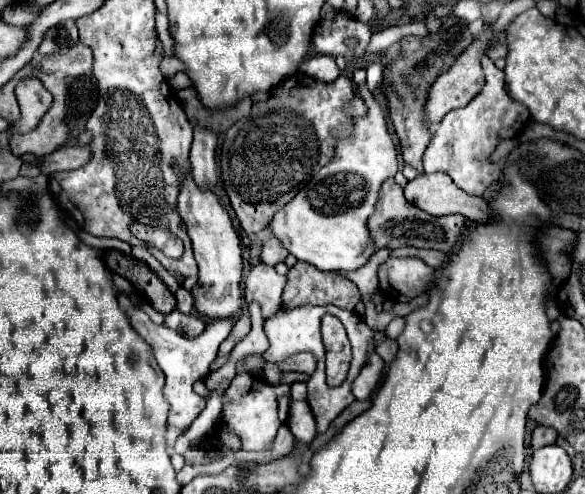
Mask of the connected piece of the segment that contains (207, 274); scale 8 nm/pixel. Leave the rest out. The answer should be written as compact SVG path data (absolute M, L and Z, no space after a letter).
M191 175L183 181L179 195L179 215L187 225L187 235L193 243L195 261L199 265L199 279L191 292L194 308L209 319L229 319L241 309L241 245L227 211L219 205L215 193L201 191Z

